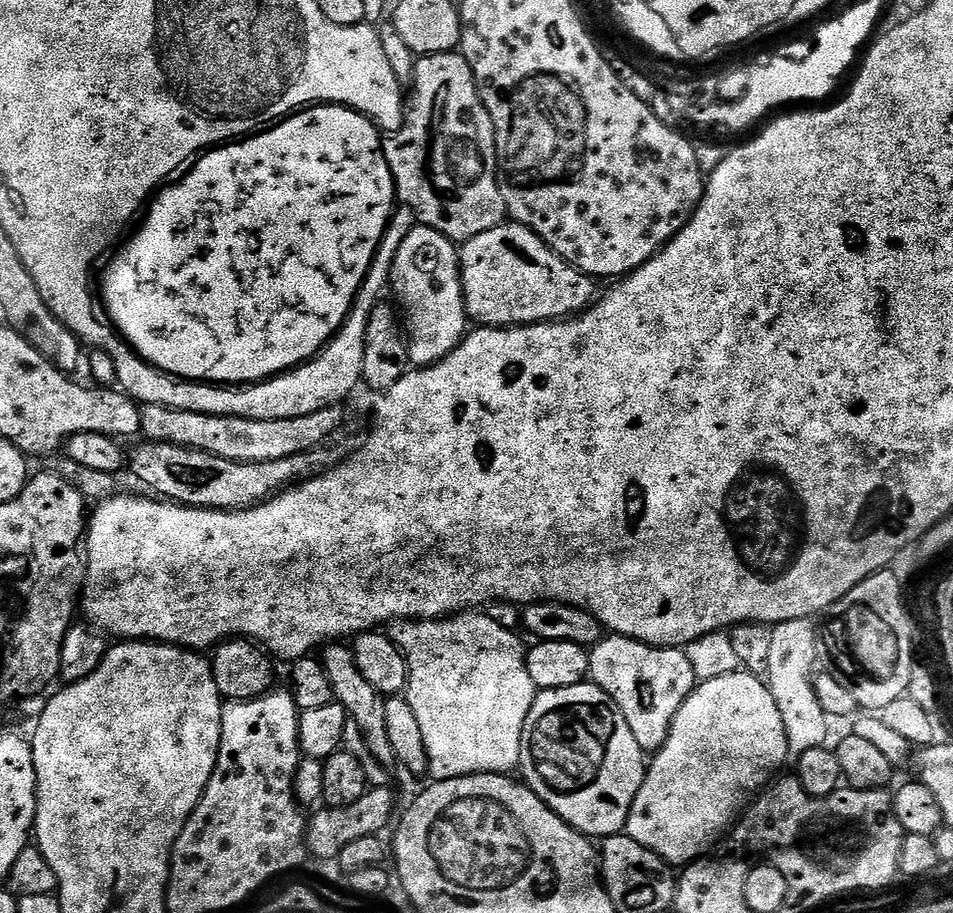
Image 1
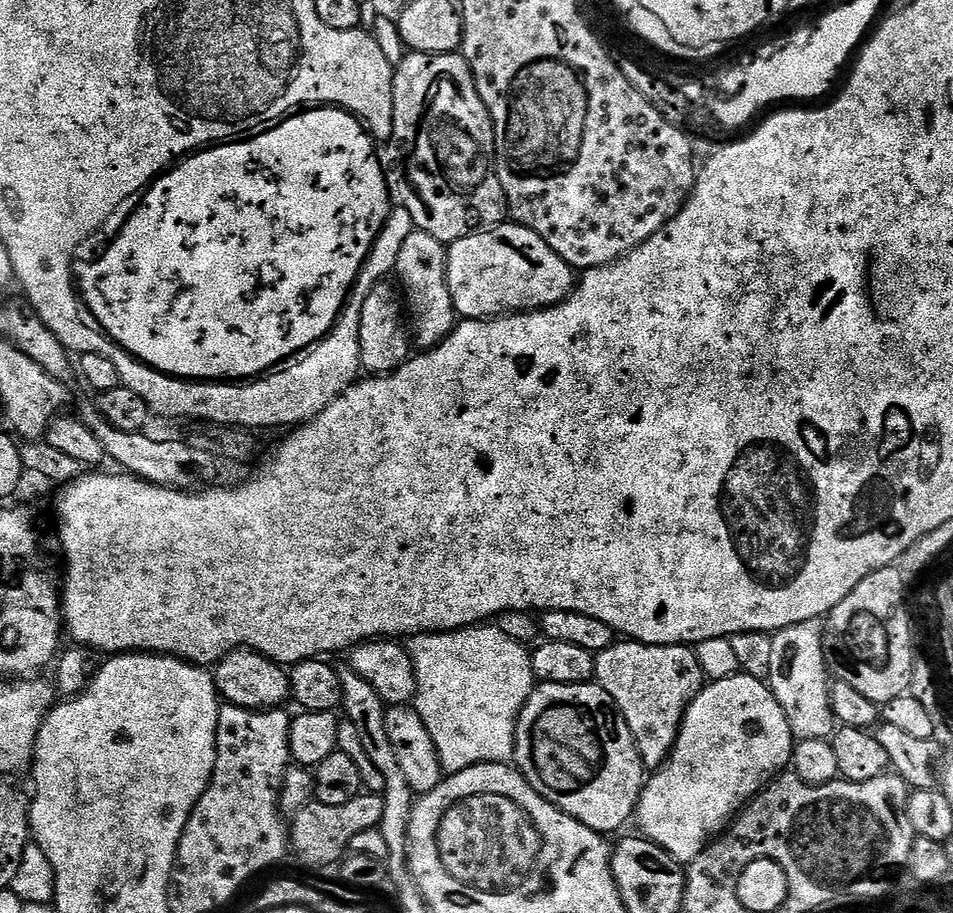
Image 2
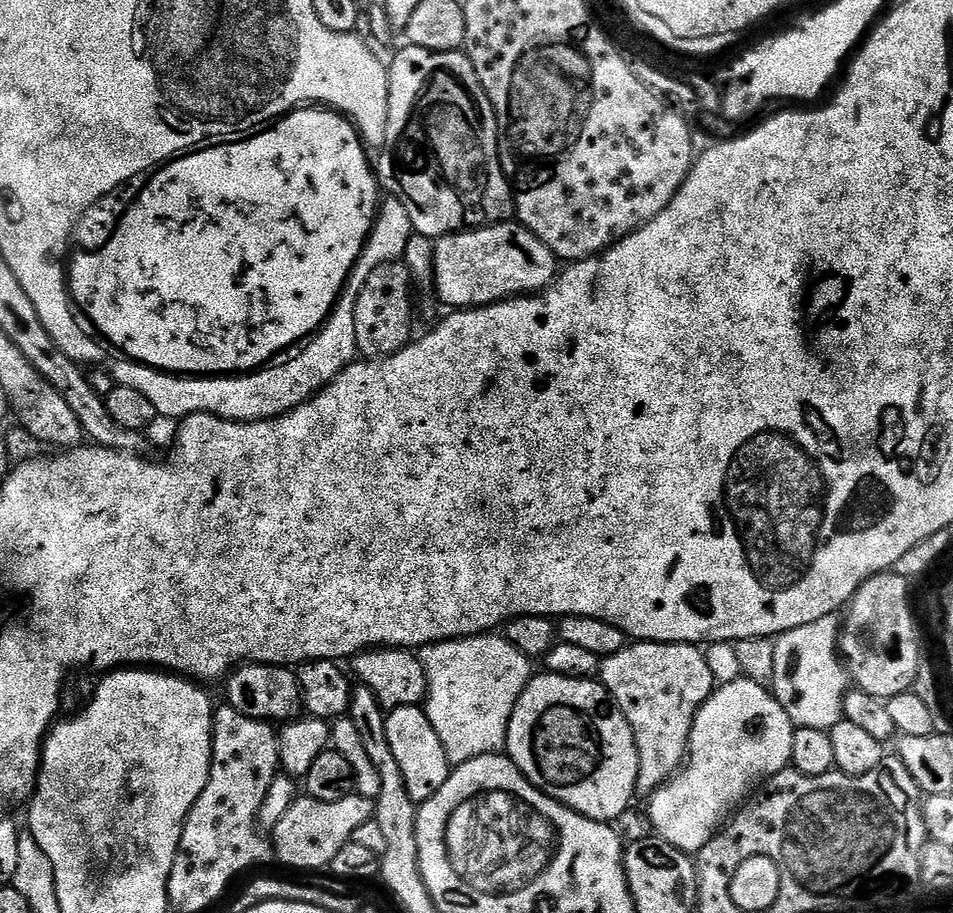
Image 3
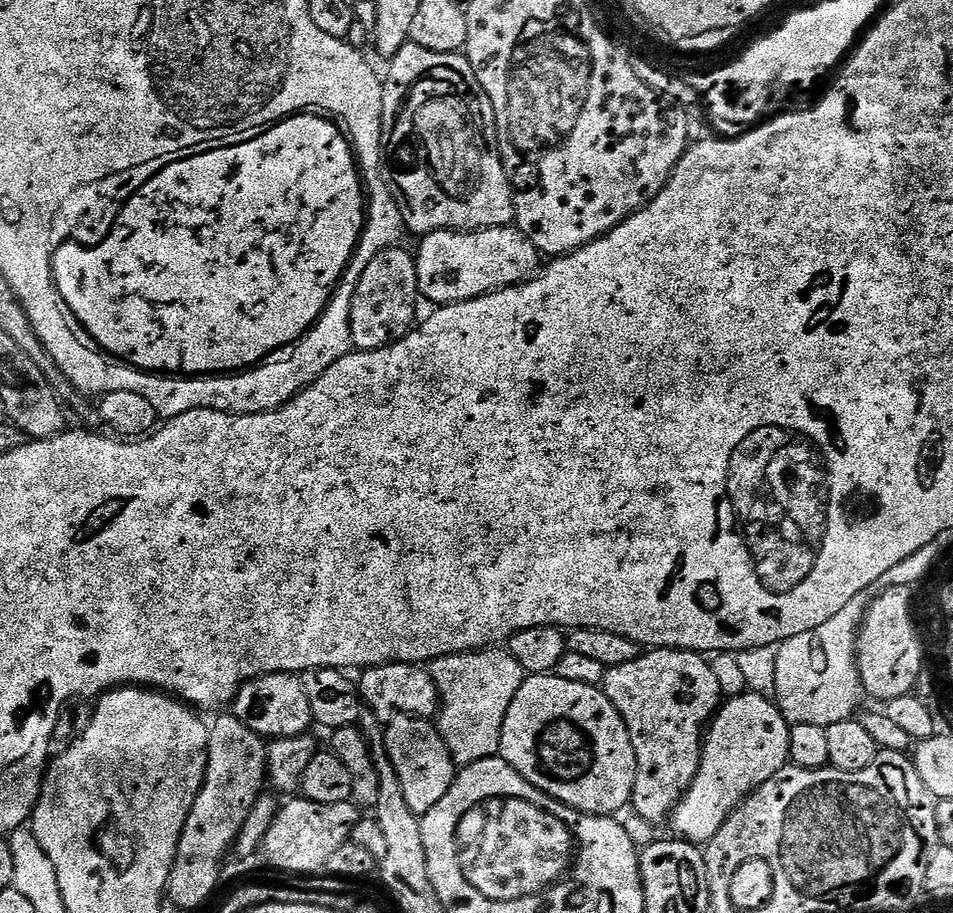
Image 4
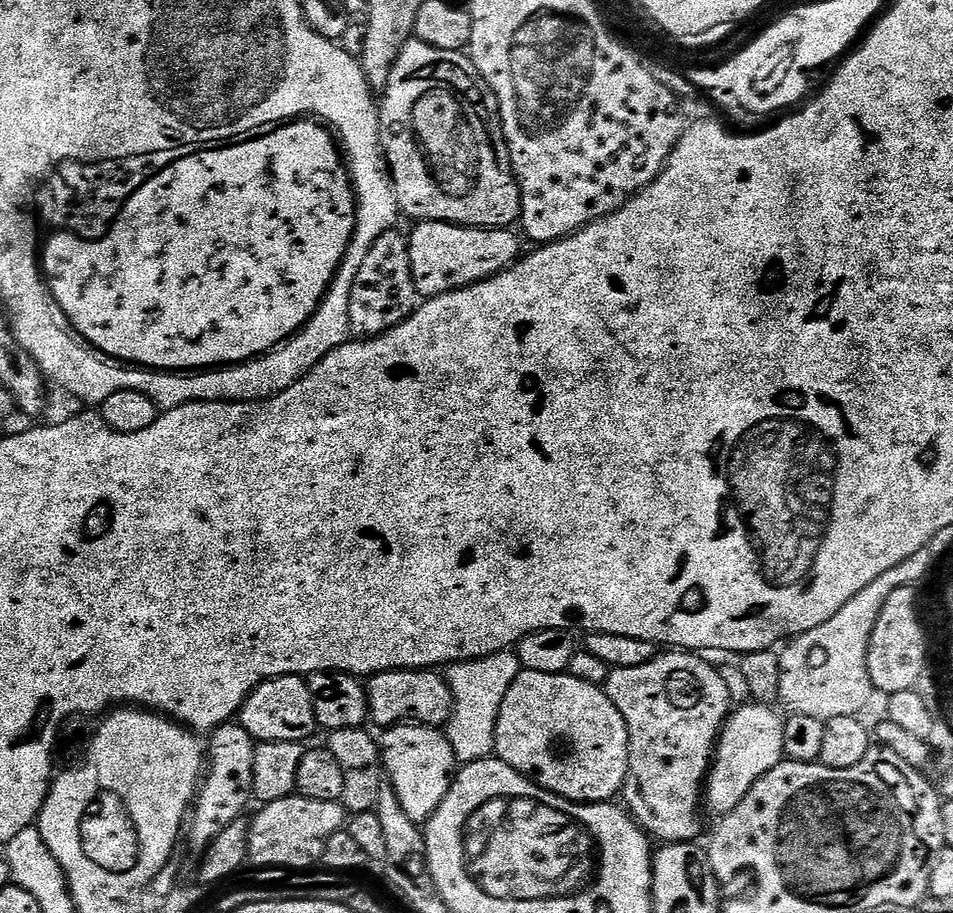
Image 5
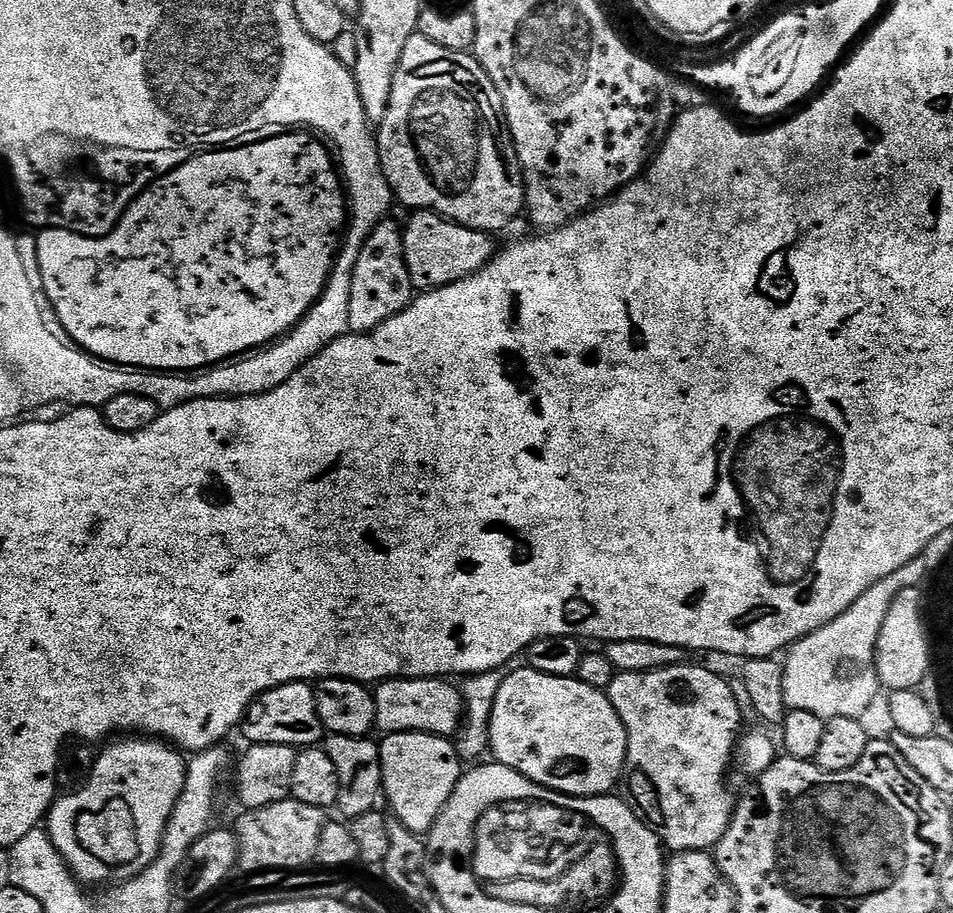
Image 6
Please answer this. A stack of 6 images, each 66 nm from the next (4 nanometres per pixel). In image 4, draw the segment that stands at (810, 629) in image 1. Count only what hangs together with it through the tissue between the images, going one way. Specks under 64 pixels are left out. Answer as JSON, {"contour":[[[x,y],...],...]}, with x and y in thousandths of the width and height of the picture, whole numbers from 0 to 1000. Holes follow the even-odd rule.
{"contour":[[[911,648],[900,651],[875,673],[875,677],[822,702],[814,710],[816,716],[816,747],[812,759],[813,770],[828,794],[884,791],[895,783],[902,771],[905,748],[898,728],[898,698],[913,660]]]}

